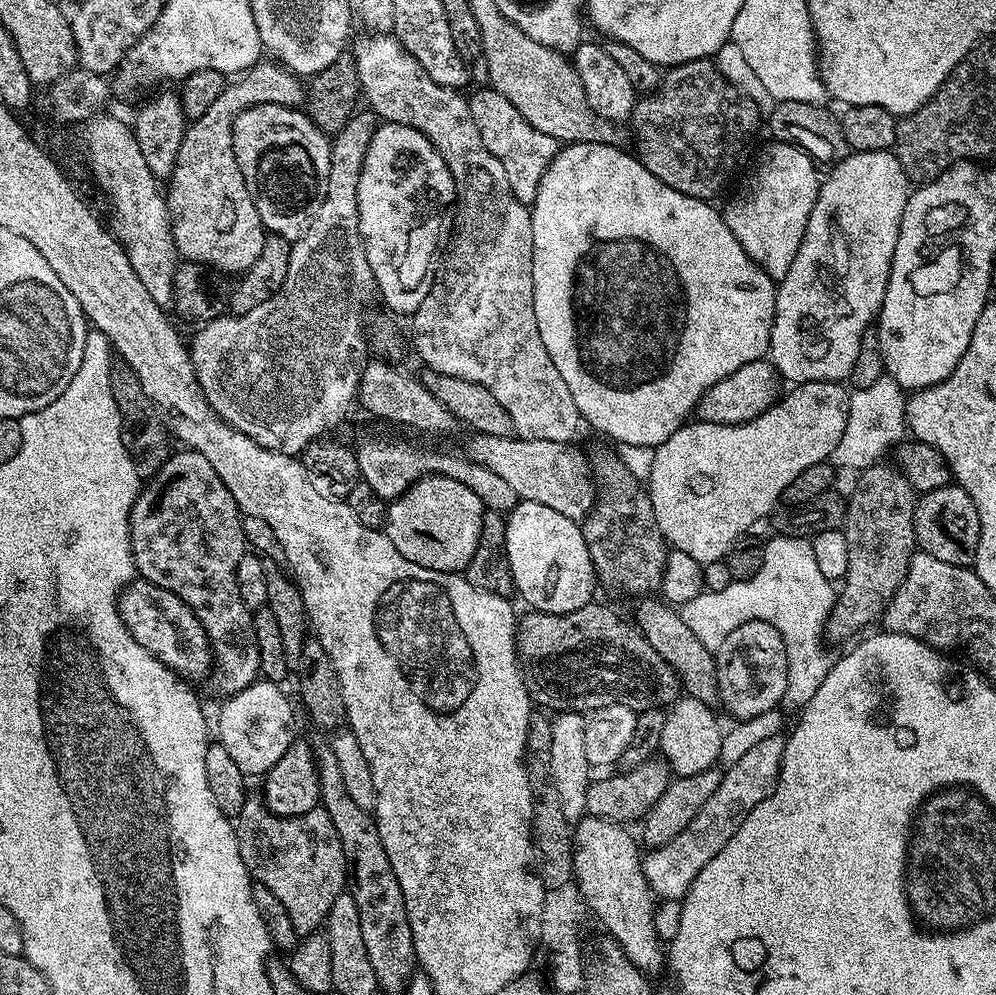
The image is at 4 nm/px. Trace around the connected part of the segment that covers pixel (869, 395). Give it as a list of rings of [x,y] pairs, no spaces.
[[[880,376],[874,385],[853,389],[849,395],[847,422],[842,438],[830,457],[839,469],[850,468],[854,472],[877,463],[887,449],[901,443],[907,433],[907,401],[905,391],[892,376]]]

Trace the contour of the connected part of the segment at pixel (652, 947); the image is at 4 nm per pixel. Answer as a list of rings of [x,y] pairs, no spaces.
[[[585,815],[574,828],[572,874],[587,911],[592,911],[608,927],[609,932],[607,933],[611,939],[620,943],[620,949],[626,954],[626,958],[630,958],[630,962],[639,972],[649,978],[655,978],[660,971],[663,973],[666,968],[666,948],[663,943],[660,945],[662,933],[654,926],[654,914],[658,904],[644,877],[641,845],[638,840],[638,845],[636,845],[635,838],[627,830],[628,828],[623,823],[600,816]]]

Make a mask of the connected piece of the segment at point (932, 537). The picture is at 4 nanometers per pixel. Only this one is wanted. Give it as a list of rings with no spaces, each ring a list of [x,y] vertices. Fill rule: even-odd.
[[[955,482],[923,493],[917,499],[914,510],[914,534],[919,551],[942,562],[950,562],[950,566],[972,568],[978,554],[980,519],[970,494],[966,494],[966,490]]]

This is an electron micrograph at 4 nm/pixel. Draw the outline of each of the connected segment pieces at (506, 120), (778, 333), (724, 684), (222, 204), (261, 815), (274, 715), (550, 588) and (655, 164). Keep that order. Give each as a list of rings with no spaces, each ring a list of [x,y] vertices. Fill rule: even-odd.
[[[484,86],[476,91],[467,97],[470,118],[474,118],[474,126],[478,126],[478,134],[482,134],[486,150],[502,162],[502,170],[506,170],[514,198],[530,206],[536,200],[542,174],[546,174],[550,162],[556,157],[558,141],[550,134],[542,134],[542,130],[534,130],[534,126],[530,126],[530,122],[526,122],[526,118],[522,118],[522,114],[518,114],[518,110],[514,110],[514,106],[492,87]]]
[[[895,151],[886,152],[852,152],[831,165],[829,176],[823,177],[820,193],[814,202],[814,210],[810,210],[810,222],[806,222],[806,234],[802,238],[802,246],[798,246],[798,254],[790,266],[786,278],[778,281],[776,289],[776,317],[772,323],[772,342],[770,345],[770,359],[772,365],[785,381],[792,380],[793,385],[819,380],[834,380],[844,382],[849,379],[854,370],[854,358],[858,358],[858,350],[865,332],[873,327],[879,317],[880,307],[886,294],[886,286],[892,269],[894,246],[898,246],[898,230],[902,222],[902,214],[906,210],[906,202],[910,195],[910,181],[902,170],[902,162],[898,162]]]
[[[742,622],[738,630],[730,630],[726,642],[714,653],[716,658],[716,677],[720,691],[719,703],[737,721],[749,720],[758,714],[766,714],[777,707],[784,699],[786,682],[788,681],[788,659],[786,658],[786,642],[782,642],[782,634],[770,626],[770,622]]]
[[[261,62],[248,69],[233,82],[225,83],[222,94],[212,103],[202,118],[191,121],[184,129],[184,137],[178,146],[178,158],[172,167],[172,175],[166,181],[168,218],[172,223],[172,237],[177,253],[185,261],[202,264],[221,274],[243,274],[258,262],[266,239],[266,229],[252,201],[250,190],[242,178],[242,170],[236,168],[232,145],[232,123],[242,110],[258,104],[281,104],[287,108],[303,105],[306,88],[301,77],[291,73],[279,62]]]
[[[252,794],[242,806],[234,827],[248,875],[255,883],[266,886],[266,890],[270,890],[277,896],[278,902],[286,906],[286,914],[290,914],[290,922],[294,922],[297,937],[319,933],[325,927],[330,906],[334,906],[334,898],[346,890],[350,875],[346,870],[346,854],[342,854],[342,842],[338,838],[338,830],[334,830],[330,814],[326,814],[323,806],[318,806],[306,814],[275,816],[259,795]]]
[[[260,678],[246,690],[231,693],[220,708],[218,742],[226,746],[230,758],[234,758],[245,777],[263,777],[294,743],[292,731],[296,728],[296,716],[287,694],[280,688],[283,687],[279,683]]]
[[[520,500],[516,507],[507,513],[504,525],[504,559],[508,561],[515,595],[520,595],[533,612],[570,614],[593,603],[595,596],[592,595],[596,588],[598,589],[598,577],[590,558],[590,550],[584,541],[583,527],[577,521],[566,518],[566,514],[558,514],[558,510],[542,506],[542,502]]]
[[[711,59],[691,60],[685,64],[673,64],[663,73],[655,90],[641,95],[632,107],[630,136],[636,139],[636,159],[666,186],[686,194],[690,198],[711,201],[724,188],[728,175],[736,168],[740,151],[748,144],[752,131],[760,124],[757,101],[739,92],[723,76]]]

